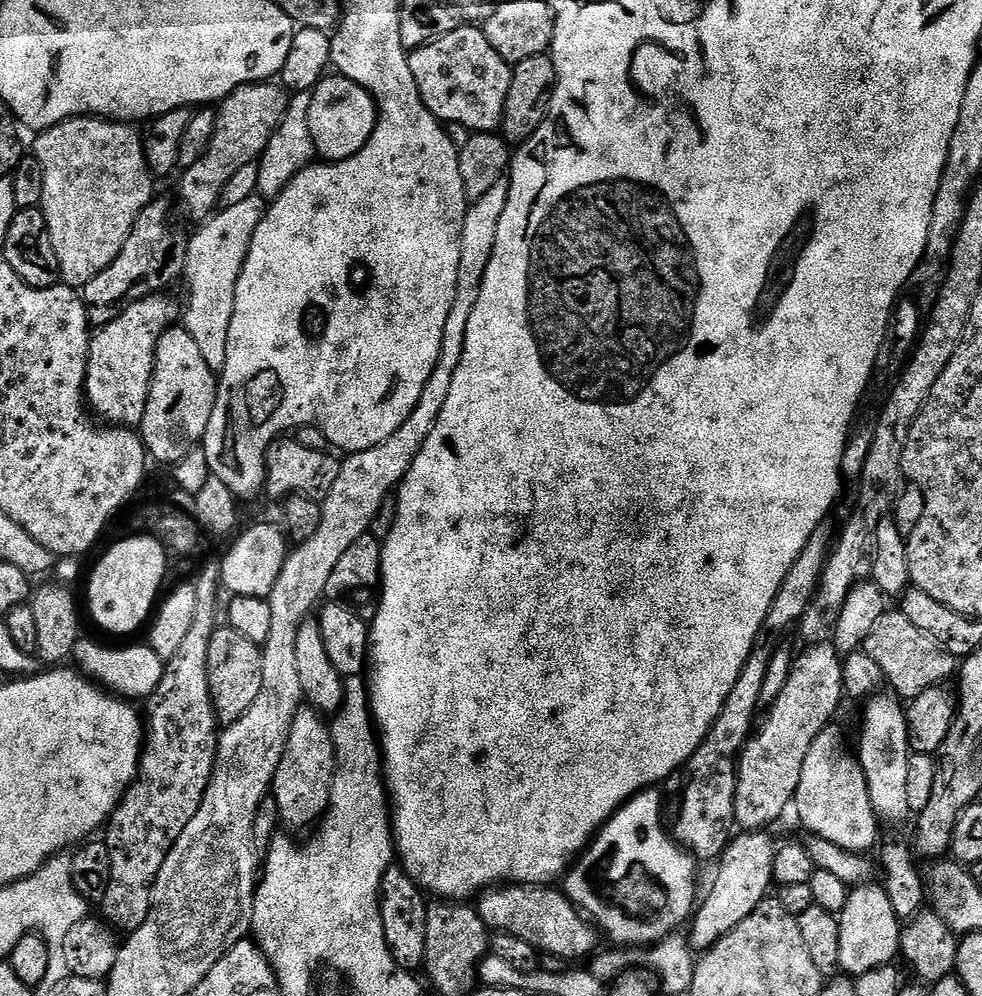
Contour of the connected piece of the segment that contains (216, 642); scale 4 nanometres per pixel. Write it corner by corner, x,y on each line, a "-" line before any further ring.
218,626
210,638
210,658
208,659
208,677
210,678
210,694
212,705
216,711
216,719
227,726
238,722
250,706
254,706
254,698
262,691
262,658
261,645
250,642
250,638
238,634
238,630
227,626

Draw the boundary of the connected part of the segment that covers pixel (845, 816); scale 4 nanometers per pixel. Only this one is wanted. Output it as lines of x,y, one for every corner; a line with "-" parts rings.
836,727
824,728
822,734
814,738
810,754
806,754
806,762
802,762
794,812
800,815
805,833
826,838
826,842
834,842
834,846
842,846
842,850
868,854
872,847
877,847
876,812
872,809
860,761
853,749
852,752
848,749
843,730

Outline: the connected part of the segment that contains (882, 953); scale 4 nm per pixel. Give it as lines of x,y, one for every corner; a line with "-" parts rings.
869,882
853,887
848,893
846,906
838,913
838,919
842,934
841,973
855,978
870,970
887,968
895,961
892,959
900,956
902,921
894,914
894,906
890,906
890,898
879,883

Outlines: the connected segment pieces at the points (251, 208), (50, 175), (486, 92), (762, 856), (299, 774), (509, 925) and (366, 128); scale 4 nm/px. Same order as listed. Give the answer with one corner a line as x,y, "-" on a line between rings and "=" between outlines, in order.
259,194
245,198
229,208
220,208
211,218
203,221
195,233
191,233
186,254
183,279
188,280
192,297
188,308
182,312
182,327
198,342
202,358
219,374
226,366
230,318
234,318
234,302
238,290
238,278
244,269
248,251
254,238
254,230
262,222
266,211
266,201
=
75,116
53,128
45,128
36,140
34,155
42,162
42,202
40,208
50,230
50,242
54,242
54,254
58,254
60,278
69,288
82,290
90,278
98,278
114,258
126,246
130,230
138,214
154,198
154,177
148,168
144,141
133,125
119,120
106,120
94,116
=
457,26
450,34
446,34
434,44
427,44
415,49
409,55
410,70
414,73
414,82
418,82
418,94
426,106
433,112
437,120
445,125
457,124
460,128
469,128
469,133
496,132
504,123
504,107
506,94
510,94
513,65
508,64
486,42
486,34
480,26
=
767,831
740,834
729,844
724,855
718,861
720,873
708,892
708,897
699,901
698,907
690,921
690,939
693,949
707,950
714,947
742,918
750,918
754,910
769,895
768,887
773,887
774,860
777,841
768,837
=
301,706
298,714
294,714
286,754
282,754
282,762
274,774
270,789
270,795
278,802
280,823
285,829
308,828
312,823
313,827
323,817
328,810
335,773
336,747
329,721
317,709
=
539,884
493,886
487,889
486,894
481,895
479,900
478,911
486,927
497,933
514,934
514,938
530,942
530,946
537,948
541,954
548,955
549,952
560,960
580,962
583,956
591,957
597,951
596,925
564,895
559,887
=
328,74
310,92
310,135
315,155
324,162
339,162
358,154
376,129
376,101
362,86
339,74

